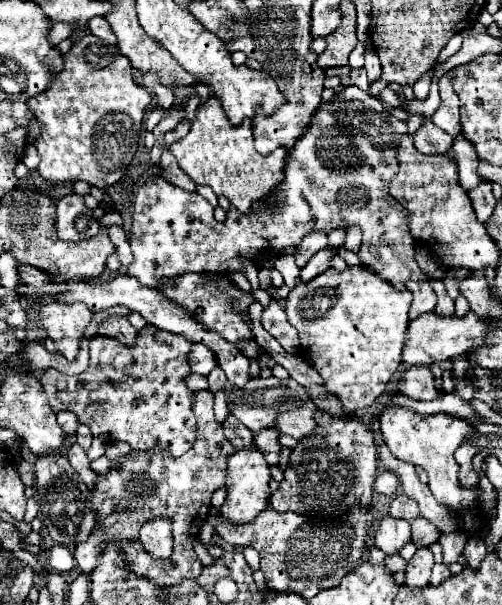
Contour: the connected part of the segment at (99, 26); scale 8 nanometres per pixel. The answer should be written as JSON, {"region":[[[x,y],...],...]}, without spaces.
{"region":[[[97,17],[97,19],[89,19],[89,29],[91,29],[91,33],[95,35],[95,37],[99,37],[99,39],[105,39],[107,43],[111,43],[111,45],[115,45],[117,43],[117,39],[115,39],[115,35],[113,35],[113,29],[109,27],[109,23],[107,23],[107,19],[105,17]]]}

